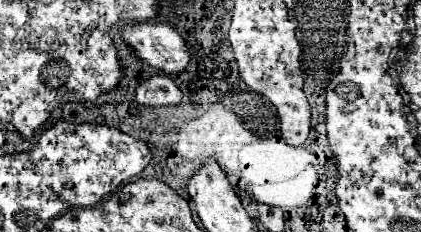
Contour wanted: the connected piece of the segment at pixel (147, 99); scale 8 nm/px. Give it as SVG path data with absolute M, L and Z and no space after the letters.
M154 75L150 79L140 81L140 85L136 87L136 101L146 107L178 105L178 103L182 103L182 97L184 97L184 93L166 75Z

